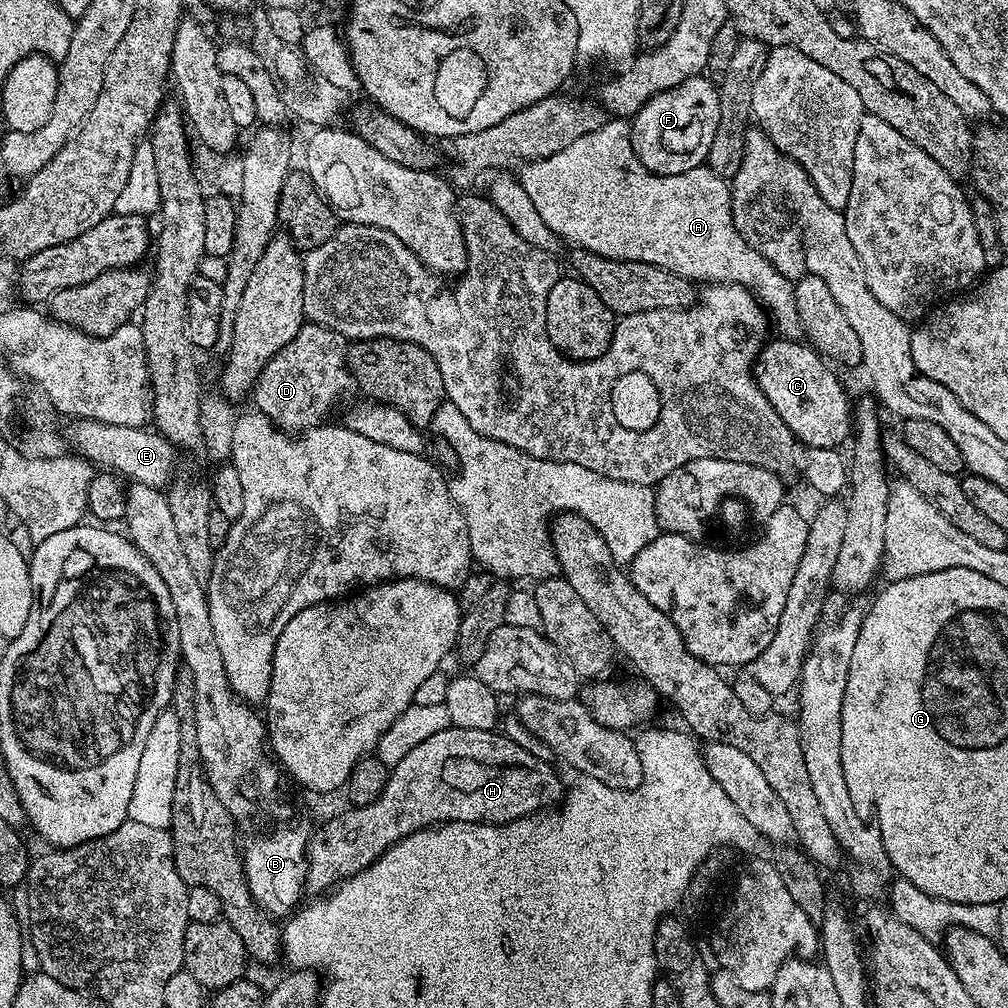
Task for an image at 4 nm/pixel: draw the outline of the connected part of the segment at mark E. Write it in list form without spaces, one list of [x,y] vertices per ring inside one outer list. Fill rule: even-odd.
[[[81,418],[73,419],[71,424],[71,447],[73,444],[76,447],[73,449],[93,465],[111,470],[127,478],[132,484],[145,484],[151,488],[163,489],[173,479],[172,471],[176,468],[178,452],[161,432],[149,430],[147,427],[114,426]]]

